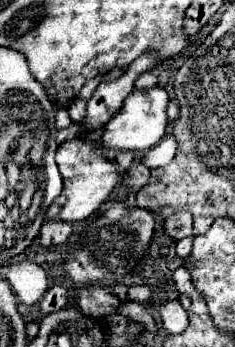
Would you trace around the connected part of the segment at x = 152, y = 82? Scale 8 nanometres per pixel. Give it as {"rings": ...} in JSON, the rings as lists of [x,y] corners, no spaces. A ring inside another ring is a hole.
{"rings":[[[146,72],[146,74],[140,74],[138,76],[138,80],[136,80],[136,84],[134,84],[134,88],[138,88],[138,90],[148,90],[150,86],[154,88],[154,86],[158,86],[160,82],[158,82],[158,76],[154,74],[154,72]]]}

